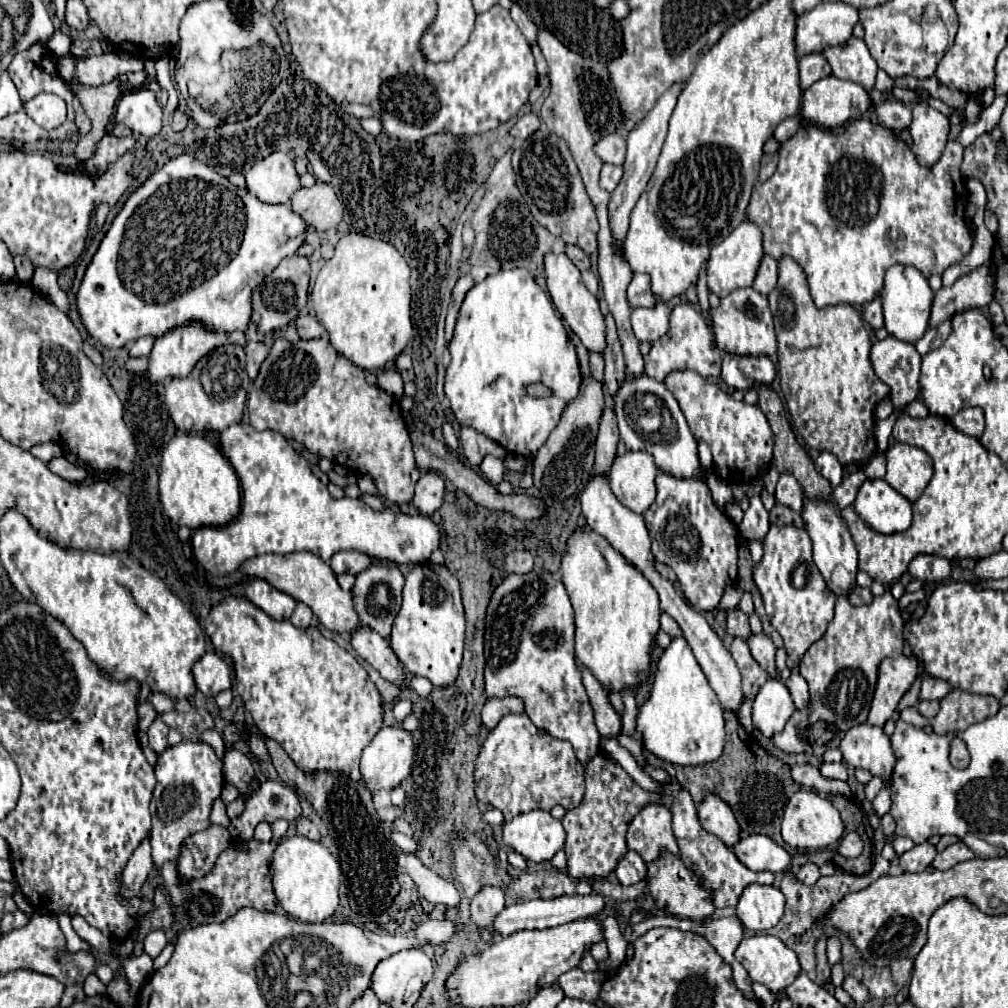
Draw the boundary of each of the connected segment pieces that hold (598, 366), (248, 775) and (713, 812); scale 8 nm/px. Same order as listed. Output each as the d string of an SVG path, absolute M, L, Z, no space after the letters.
M590 352L590 368L592 368L592 376L596 376L596 380L604 382L604 358L596 352Z
M228 750L224 756L224 780L228 784L234 784L240 792L250 792L248 784L254 778L252 762L246 754L238 750Z
M706 796L696 806L696 810L698 810L700 824L706 832L718 836L728 846L738 842L740 826L736 822L732 810L728 808L728 804L724 804L724 800L720 800L720 796Z

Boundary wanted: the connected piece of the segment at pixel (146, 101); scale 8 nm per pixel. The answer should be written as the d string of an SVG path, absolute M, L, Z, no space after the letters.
M148 88L124 94L118 102L116 122L126 124L134 134L154 138L162 128L162 108L156 102L156 94Z

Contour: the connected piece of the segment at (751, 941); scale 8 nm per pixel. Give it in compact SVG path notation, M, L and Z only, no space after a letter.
M756 934L744 938L734 956L748 970L754 982L764 984L772 992L784 990L800 974L796 952L776 936Z

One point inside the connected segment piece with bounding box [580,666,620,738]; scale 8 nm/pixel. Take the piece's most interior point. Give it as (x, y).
(608, 722)

